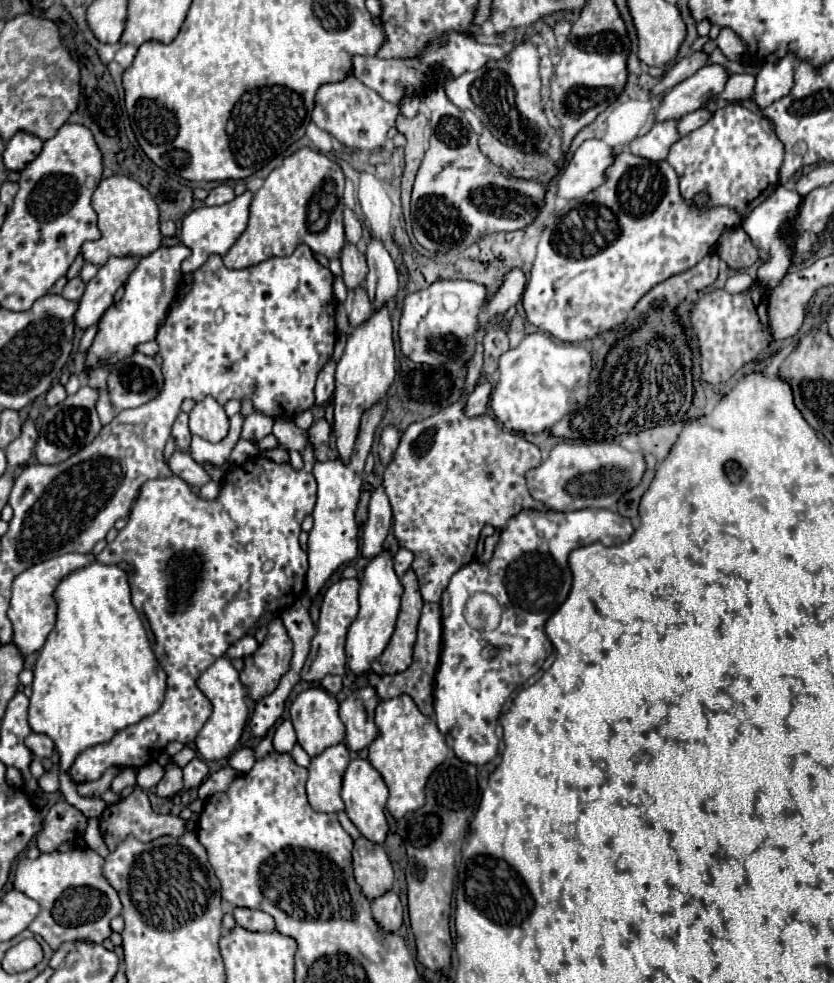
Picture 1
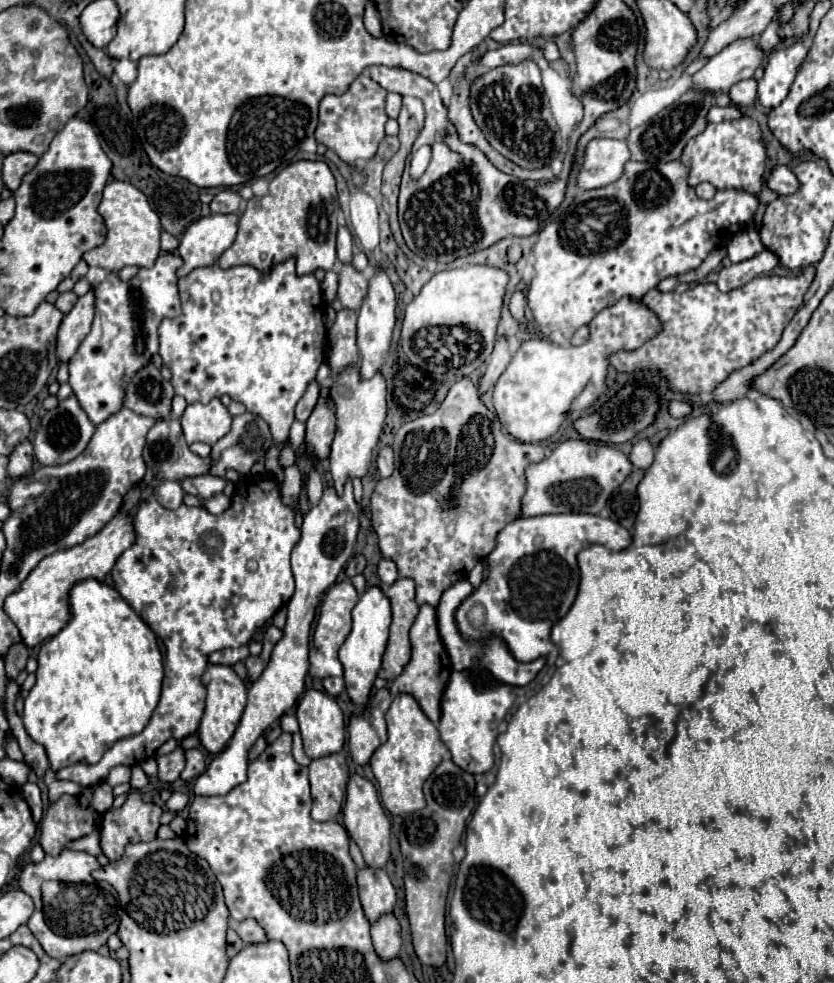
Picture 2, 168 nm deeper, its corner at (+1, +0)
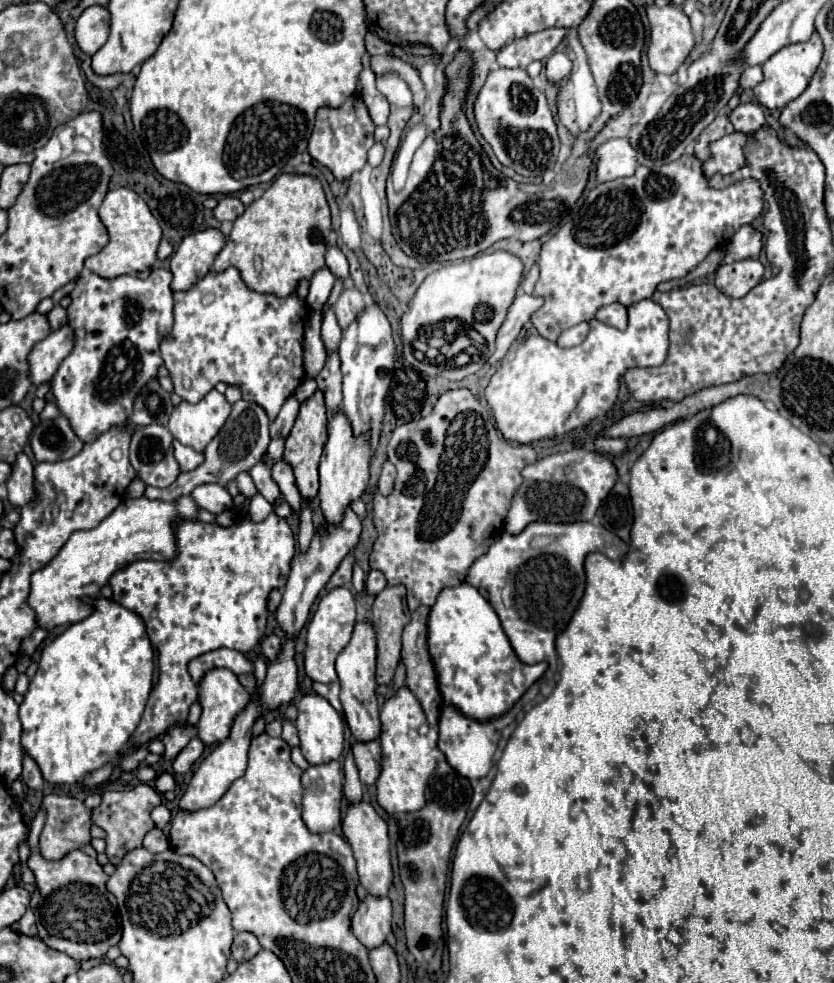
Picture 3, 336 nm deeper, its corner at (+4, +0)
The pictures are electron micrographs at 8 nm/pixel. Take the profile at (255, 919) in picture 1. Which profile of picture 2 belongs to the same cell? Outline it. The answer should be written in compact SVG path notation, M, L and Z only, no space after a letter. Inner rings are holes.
M242 920L236 926L238 936L246 942L246 944L254 944L254 942L266 942L266 932L264 928L260 928L260 924L256 924L256 920Z

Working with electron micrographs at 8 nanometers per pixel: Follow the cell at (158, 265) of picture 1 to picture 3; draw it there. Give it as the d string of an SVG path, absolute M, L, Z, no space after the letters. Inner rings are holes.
M163 268L151 270L149 278L145 280L137 276L107 280L85 270L75 282L75 288L69 294L71 304L67 308L67 324L73 328L75 344L51 380L51 394L59 412L69 420L73 432L77 432L83 442L93 442L99 434L113 426L127 428L131 424L129 416L133 412L137 392L141 392L149 380L157 378L157 370L163 364L159 344L167 338L173 326L173 292L169 288L171 278L171 272Z

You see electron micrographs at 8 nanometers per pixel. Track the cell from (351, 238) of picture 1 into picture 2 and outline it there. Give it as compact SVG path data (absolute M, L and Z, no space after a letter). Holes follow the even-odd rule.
M346 226L338 228L338 244L336 244L336 252L338 252L338 260L340 262L350 262L352 260L352 248L354 248L354 240L352 234Z

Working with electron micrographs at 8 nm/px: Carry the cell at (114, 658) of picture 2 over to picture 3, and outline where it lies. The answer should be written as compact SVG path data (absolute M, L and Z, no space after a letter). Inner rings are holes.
M97 598L89 602L95 606L95 612L71 624L43 648L39 670L31 678L29 692L19 706L23 724L21 746L37 762L43 780L49 784L75 784L89 772L117 760L141 720L153 684L153 646L145 634L143 620L113 600Z

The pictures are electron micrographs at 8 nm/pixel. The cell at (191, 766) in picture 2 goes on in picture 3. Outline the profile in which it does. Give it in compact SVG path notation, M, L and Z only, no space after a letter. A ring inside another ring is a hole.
M195 736L195 738L177 754L177 758L173 760L173 770L175 770L177 774L189 772L191 766L193 766L193 764L199 760L199 756L203 754L203 748L205 748L205 744Z

